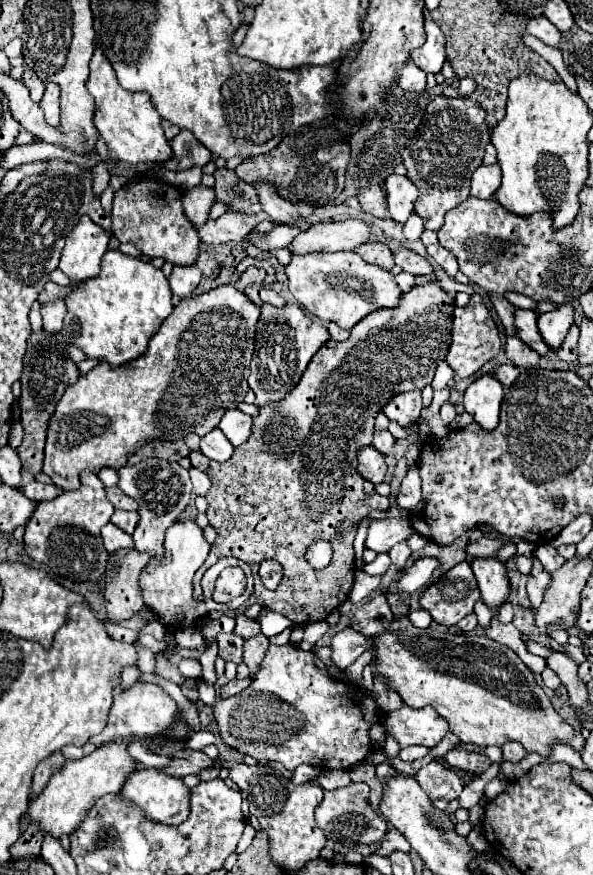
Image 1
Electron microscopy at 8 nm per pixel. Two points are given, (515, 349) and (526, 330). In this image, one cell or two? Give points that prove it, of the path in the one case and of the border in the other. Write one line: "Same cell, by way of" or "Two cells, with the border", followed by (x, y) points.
Two cells, with the border (516, 336), (518, 336), (524, 343), (526, 343), (528, 347), (531, 347), (534, 351), (536, 351), (536, 353), (539, 353), (541, 356)

